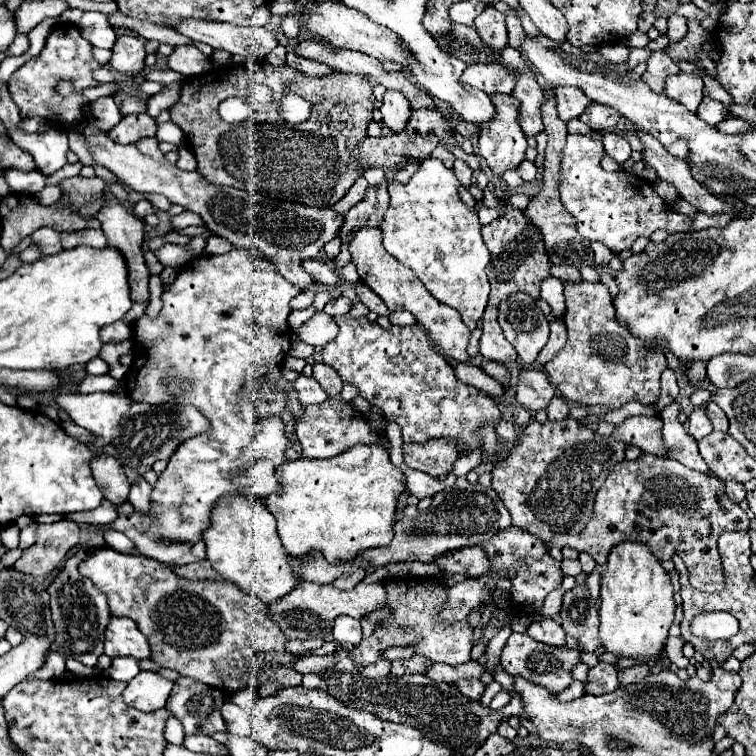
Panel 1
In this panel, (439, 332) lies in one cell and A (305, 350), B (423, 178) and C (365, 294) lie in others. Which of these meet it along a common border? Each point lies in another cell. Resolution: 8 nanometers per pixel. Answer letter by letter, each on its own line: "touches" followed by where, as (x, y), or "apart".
A: apart
B: touches (421, 281)
C: touches (377, 295)

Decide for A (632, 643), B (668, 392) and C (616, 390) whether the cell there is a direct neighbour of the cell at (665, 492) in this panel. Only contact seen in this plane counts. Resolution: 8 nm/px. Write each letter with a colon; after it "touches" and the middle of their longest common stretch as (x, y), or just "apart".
A: touches (632, 541)
B: apart
C: apart

